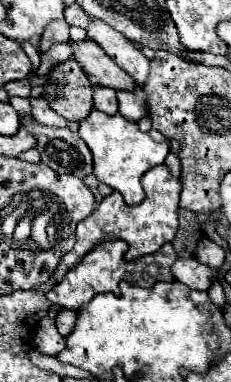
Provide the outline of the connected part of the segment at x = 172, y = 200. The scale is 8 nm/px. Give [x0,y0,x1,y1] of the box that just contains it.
[48,165,182,285]

